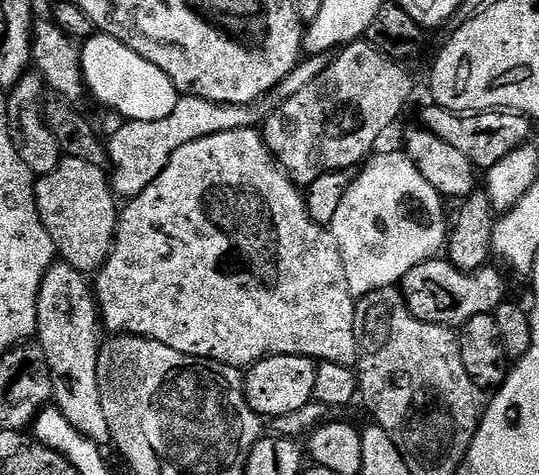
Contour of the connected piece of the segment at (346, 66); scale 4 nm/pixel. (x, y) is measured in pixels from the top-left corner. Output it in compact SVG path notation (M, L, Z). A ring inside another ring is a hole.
M366 40L351 42L328 61L327 67L321 76L317 76L317 80L313 80L313 84L301 88L297 96L282 99L278 103L279 107L266 115L261 126L265 144L296 186L309 187L313 180L317 180L317 176L325 176L331 170L358 167L376 149L374 146L378 144L379 137L402 116L415 90L415 82L403 66L406 65L402 61L383 54Z

